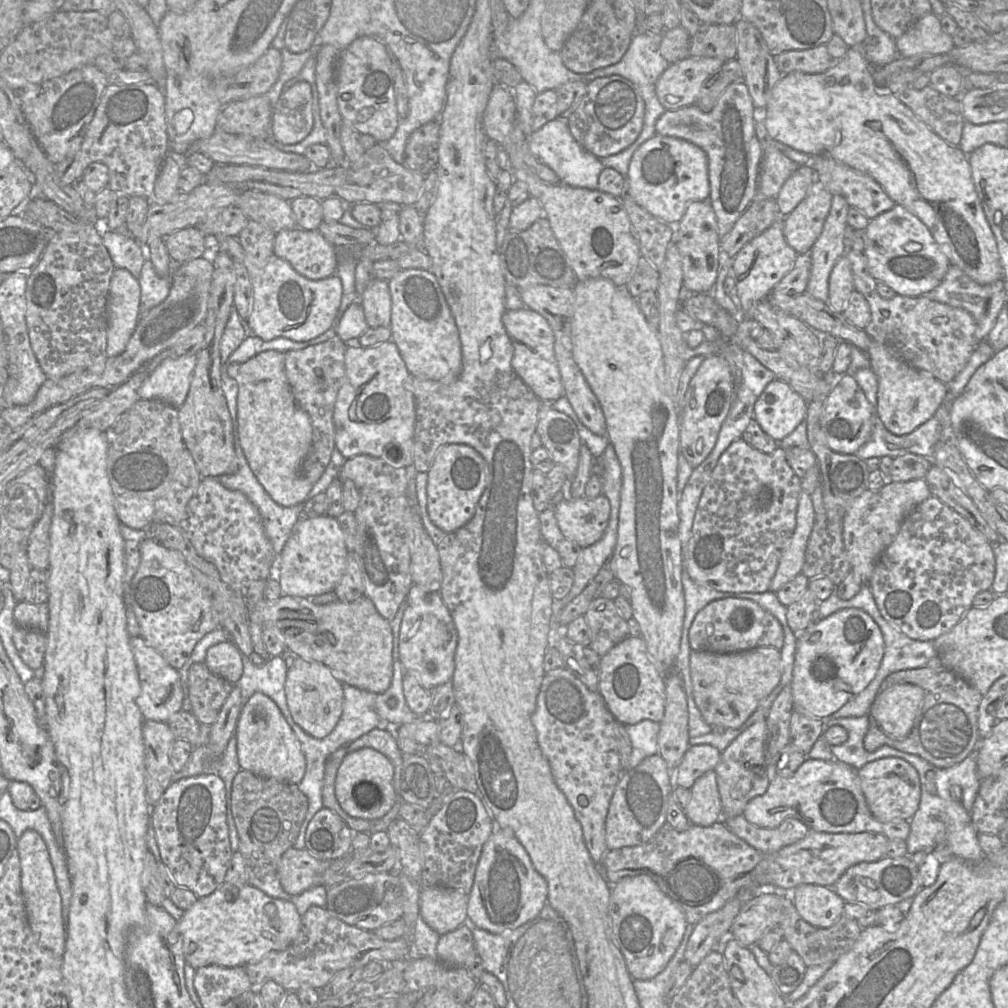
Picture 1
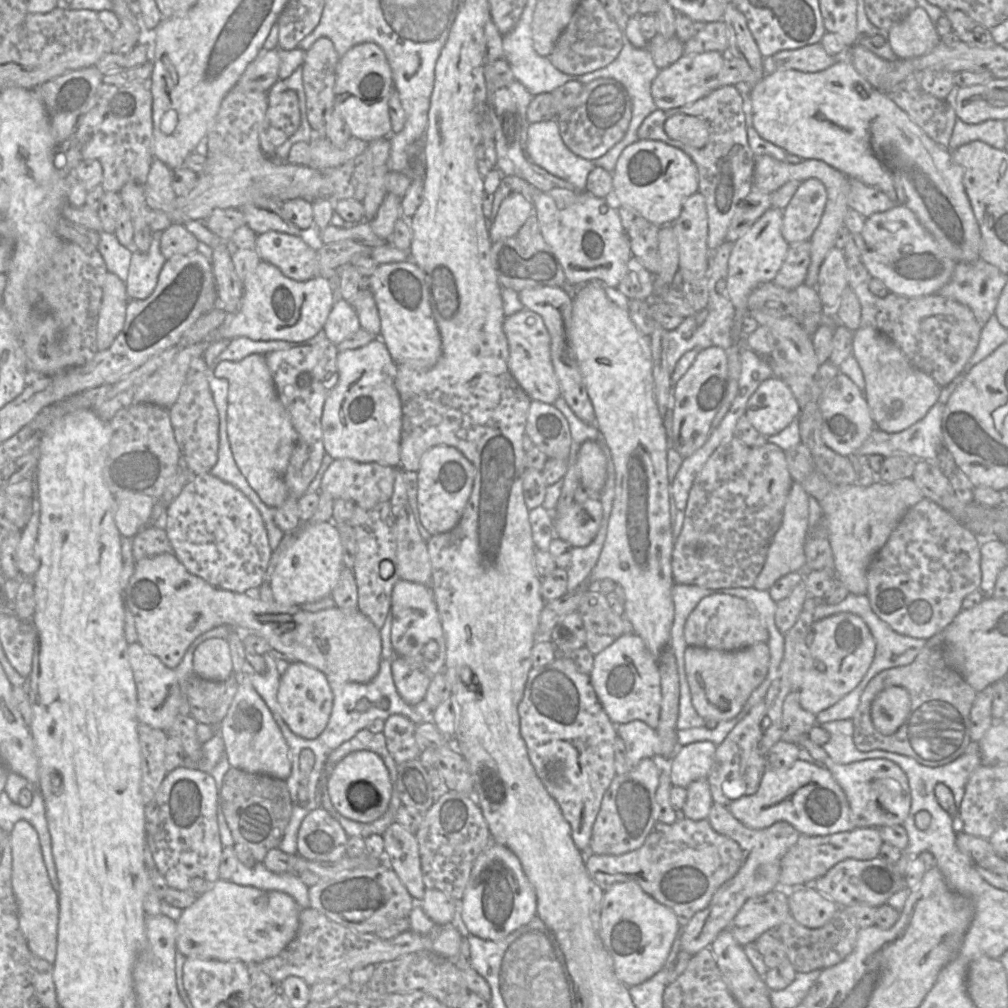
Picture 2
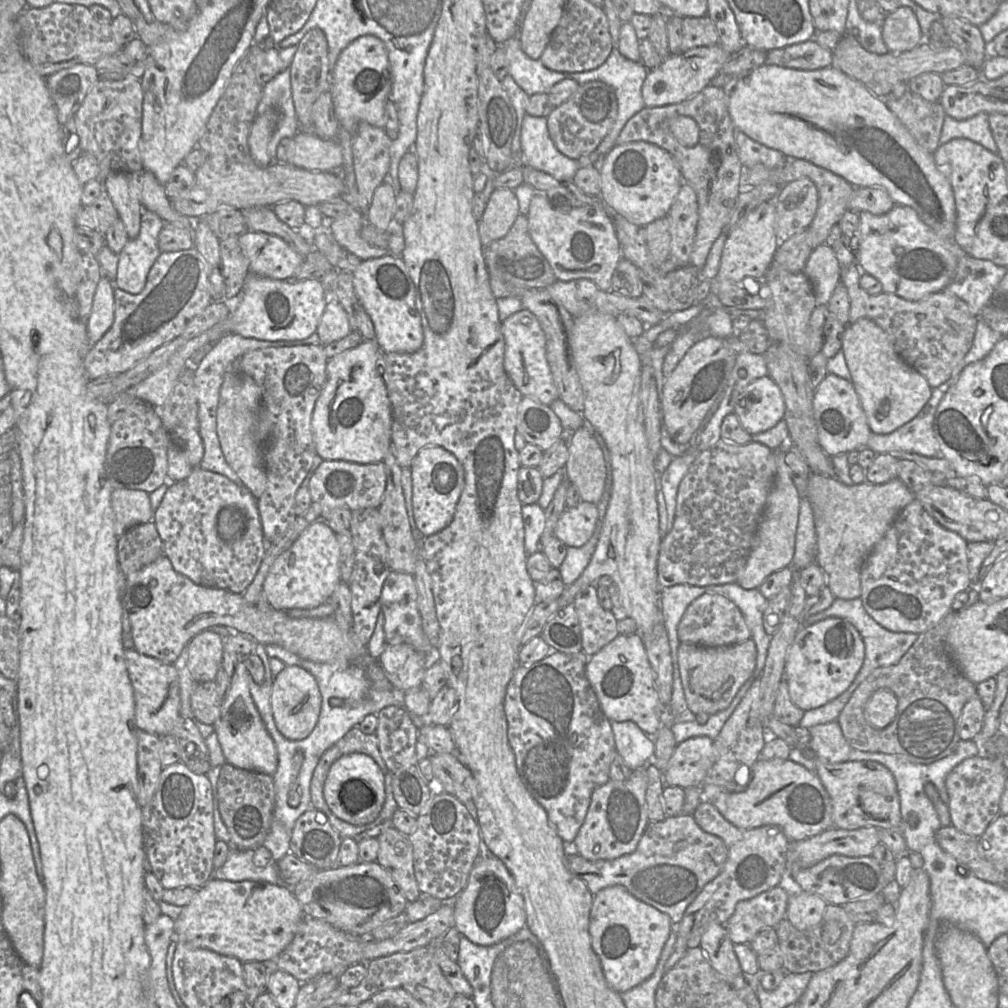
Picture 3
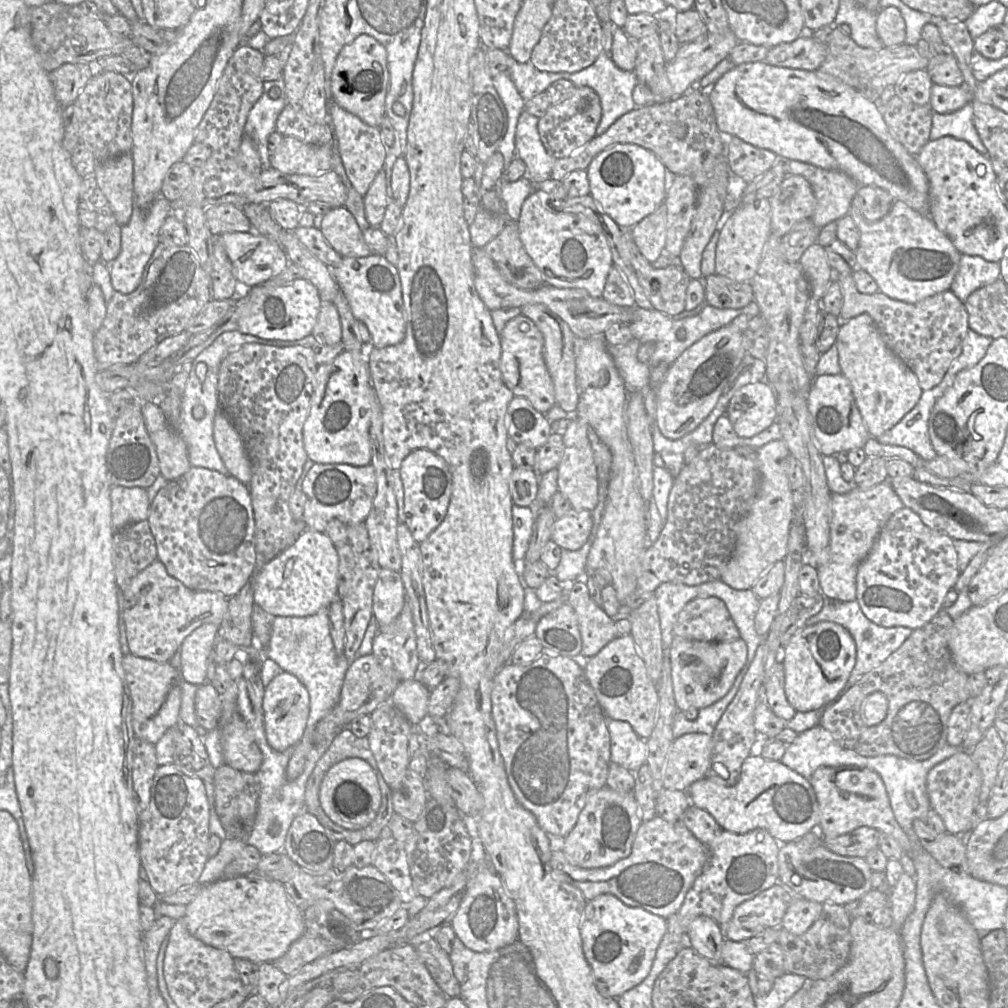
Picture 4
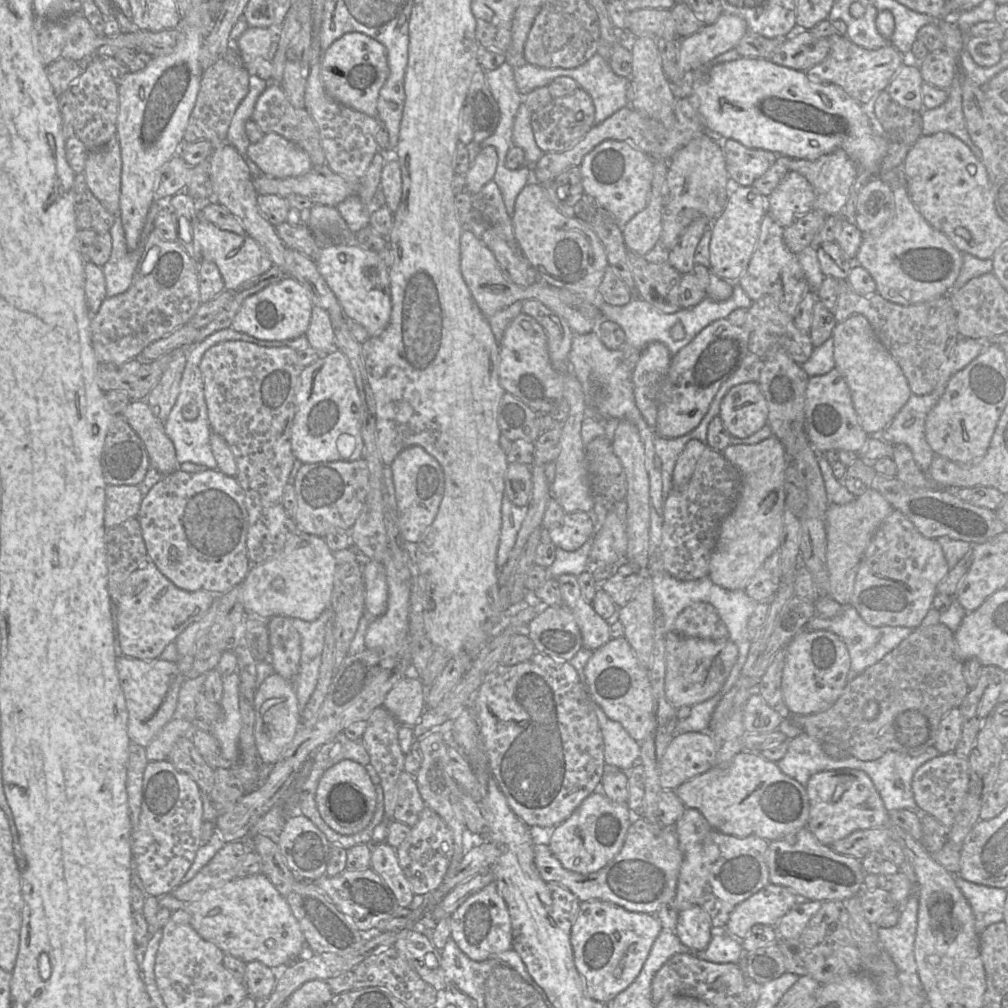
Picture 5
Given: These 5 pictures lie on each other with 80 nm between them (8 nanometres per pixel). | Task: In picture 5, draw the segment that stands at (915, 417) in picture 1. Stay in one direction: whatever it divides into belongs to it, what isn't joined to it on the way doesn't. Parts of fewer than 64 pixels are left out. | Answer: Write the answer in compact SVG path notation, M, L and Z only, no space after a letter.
M854 315L837 323L832 336L835 367L848 384L861 426L869 436L877 436L892 422L912 395L907 378L863 315Z

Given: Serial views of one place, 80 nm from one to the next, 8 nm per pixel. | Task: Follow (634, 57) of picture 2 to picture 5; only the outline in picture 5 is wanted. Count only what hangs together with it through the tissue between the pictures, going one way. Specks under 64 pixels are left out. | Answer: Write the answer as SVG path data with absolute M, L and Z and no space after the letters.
M598 53L584 64L564 71L564 76L575 80L592 98L596 125L622 108L631 108L626 96L630 78L616 75Z

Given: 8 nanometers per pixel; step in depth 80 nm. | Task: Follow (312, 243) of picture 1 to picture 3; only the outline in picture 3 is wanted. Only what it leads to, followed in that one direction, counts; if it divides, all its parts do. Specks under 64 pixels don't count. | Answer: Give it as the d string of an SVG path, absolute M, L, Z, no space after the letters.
M246 231L238 235L238 242L243 255L249 260L250 273L276 280L293 280L296 270L305 260L294 251L283 239L276 235Z

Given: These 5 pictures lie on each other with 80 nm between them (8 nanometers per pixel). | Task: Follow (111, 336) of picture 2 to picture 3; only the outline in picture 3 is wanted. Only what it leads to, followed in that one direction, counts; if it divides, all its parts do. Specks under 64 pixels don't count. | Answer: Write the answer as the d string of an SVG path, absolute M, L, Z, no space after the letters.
M102 277L94 294L91 313L87 321L87 331L91 344L98 342L114 322L114 282Z

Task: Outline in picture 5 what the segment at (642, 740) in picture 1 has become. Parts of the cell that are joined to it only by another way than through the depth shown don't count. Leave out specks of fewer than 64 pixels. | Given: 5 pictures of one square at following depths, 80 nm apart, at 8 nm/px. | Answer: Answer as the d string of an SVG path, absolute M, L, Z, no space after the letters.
M594 703L599 726L604 739L604 758L607 766L630 770L639 763L641 746L623 726L607 717L603 710Z

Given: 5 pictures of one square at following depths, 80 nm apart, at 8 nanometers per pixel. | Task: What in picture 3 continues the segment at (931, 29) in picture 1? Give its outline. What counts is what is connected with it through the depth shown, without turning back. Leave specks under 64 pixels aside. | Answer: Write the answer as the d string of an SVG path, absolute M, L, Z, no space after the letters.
M900 6L884 20L882 39L892 53L912 50L924 41L918 19L911 8Z

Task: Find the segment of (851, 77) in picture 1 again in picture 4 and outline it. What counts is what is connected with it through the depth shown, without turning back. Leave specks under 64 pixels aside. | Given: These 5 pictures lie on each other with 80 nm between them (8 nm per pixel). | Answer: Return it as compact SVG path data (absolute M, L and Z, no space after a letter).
M765 61L744 63L734 66L726 72L712 87L709 88L709 98L713 106L717 127L721 134L732 135L740 138L744 142L757 148L766 149L774 152L780 159L797 160L806 162L823 169L837 170L846 173L853 178L859 185L871 185L885 189L891 196L901 200L913 209L929 215L930 192L928 178L917 162L916 156L910 154L907 149L890 132L882 109L877 101L872 101L858 92L853 87L843 83L838 78L822 73L819 70L807 71L771 65Z

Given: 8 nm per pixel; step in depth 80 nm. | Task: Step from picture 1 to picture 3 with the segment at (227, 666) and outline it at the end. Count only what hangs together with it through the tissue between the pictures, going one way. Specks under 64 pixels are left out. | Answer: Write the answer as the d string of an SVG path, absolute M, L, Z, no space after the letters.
M207 629L195 635L186 646L187 667L196 683L215 681L224 655L223 638Z

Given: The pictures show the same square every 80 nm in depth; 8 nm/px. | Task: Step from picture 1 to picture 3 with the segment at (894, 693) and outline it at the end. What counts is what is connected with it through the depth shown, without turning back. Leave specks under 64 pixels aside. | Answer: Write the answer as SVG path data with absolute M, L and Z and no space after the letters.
M880 689L874 692L865 705L865 719L869 726L882 729L888 726L897 712L897 698L893 692Z

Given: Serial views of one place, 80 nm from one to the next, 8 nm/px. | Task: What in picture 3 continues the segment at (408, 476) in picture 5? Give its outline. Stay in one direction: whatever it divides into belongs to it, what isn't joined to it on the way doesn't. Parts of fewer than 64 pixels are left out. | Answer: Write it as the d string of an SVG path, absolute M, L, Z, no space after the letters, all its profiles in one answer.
M427 446L420 450L413 459L410 469L414 521L420 532L427 538L451 523L465 486L465 472L457 458L440 446Z

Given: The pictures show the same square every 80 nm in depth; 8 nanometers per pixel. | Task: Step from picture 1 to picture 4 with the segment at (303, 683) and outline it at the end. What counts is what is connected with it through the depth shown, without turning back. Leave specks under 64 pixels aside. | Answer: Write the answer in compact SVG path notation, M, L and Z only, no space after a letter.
M282 671L265 687L263 696L264 730L269 746L278 752L297 744L304 735L310 714L310 696L293 674Z

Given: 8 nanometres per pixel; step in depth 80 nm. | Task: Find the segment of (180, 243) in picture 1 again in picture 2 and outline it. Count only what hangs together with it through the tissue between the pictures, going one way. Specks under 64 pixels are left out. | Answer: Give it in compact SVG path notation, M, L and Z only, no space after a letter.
M182 223L171 224L159 237L159 249L166 259L199 251L201 247L199 240Z

